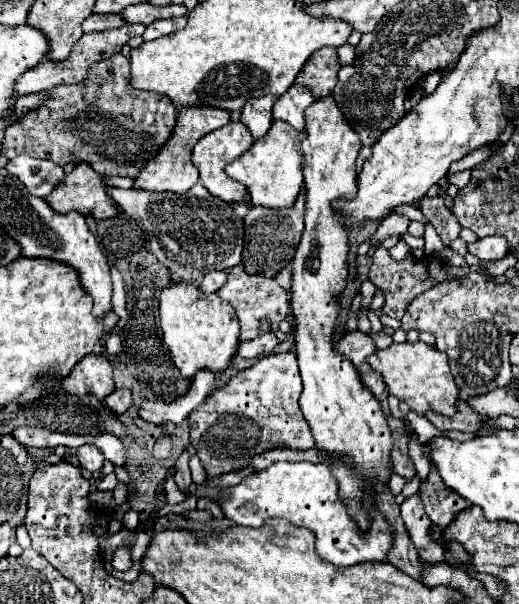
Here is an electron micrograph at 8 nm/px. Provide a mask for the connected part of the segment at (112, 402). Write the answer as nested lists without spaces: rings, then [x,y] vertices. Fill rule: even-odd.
[[[125,388],[115,390],[113,394],[109,394],[109,396],[103,400],[103,404],[105,404],[105,408],[111,408],[111,412],[113,412],[115,416],[121,416],[121,414],[127,412],[129,406],[131,406],[131,392],[125,390]]]

